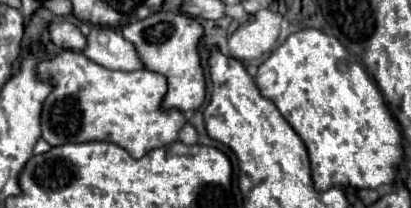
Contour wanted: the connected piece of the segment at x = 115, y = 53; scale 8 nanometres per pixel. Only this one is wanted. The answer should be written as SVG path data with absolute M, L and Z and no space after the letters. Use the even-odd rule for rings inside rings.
M107 26L91 28L83 54L109 70L143 68L143 62L139 60L135 48L131 48L131 44L117 30L107 28Z

